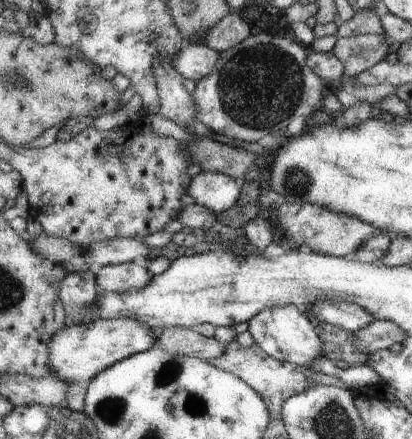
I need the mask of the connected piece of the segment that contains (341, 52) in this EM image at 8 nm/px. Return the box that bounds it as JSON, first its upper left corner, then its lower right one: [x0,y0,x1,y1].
[331,34,389,79]

